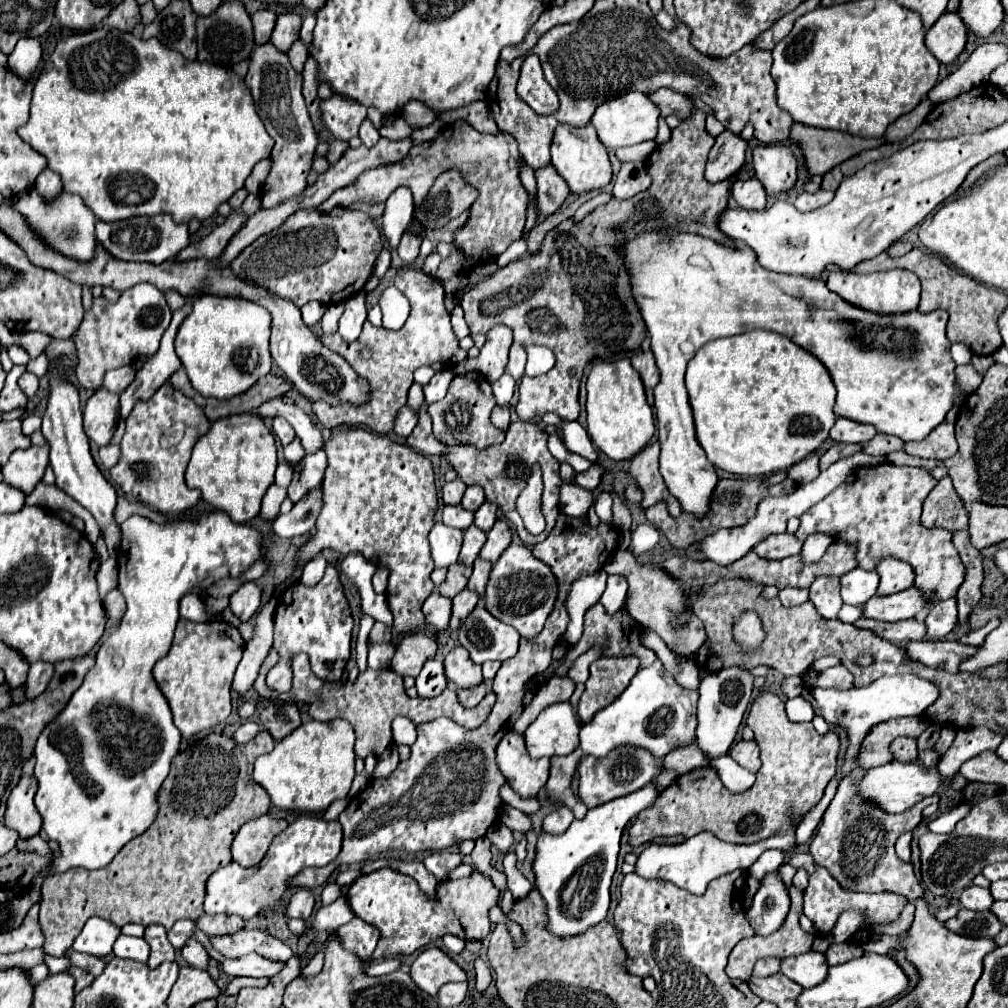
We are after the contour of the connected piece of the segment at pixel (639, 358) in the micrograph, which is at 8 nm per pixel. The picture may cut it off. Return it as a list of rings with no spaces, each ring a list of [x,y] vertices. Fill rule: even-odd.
[[[637,351],[631,355],[631,365],[639,371],[643,385],[645,385],[645,393],[647,393],[647,403],[653,407],[653,389],[659,381],[659,369],[655,365],[653,355],[645,351]]]

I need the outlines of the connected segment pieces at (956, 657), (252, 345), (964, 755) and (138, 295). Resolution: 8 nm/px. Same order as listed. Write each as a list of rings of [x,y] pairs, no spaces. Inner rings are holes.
[[[911,641],[905,643],[905,651],[913,661],[921,661],[927,667],[957,673],[959,663],[973,655],[977,647],[969,647],[959,641]]]
[[[215,295],[197,297],[175,337],[175,351],[193,389],[205,397],[229,399],[245,393],[257,379],[267,375],[271,369],[269,323],[269,311],[261,305],[253,305],[253,301]]]
[[[985,727],[959,729],[953,745],[943,753],[941,761],[937,763],[939,775],[943,779],[951,779],[953,775],[959,773],[959,767],[967,759],[971,759],[971,757],[975,757],[975,755],[979,755],[983,751],[995,751],[1005,737],[1007,735],[993,733],[993,731],[985,729]]]
[[[139,283],[121,293],[117,303],[109,303],[105,297],[93,299],[89,311],[85,311],[81,325],[73,333],[73,343],[77,351],[75,377],[83,389],[97,389],[103,385],[103,377],[111,369],[131,365],[139,355],[153,357],[159,349],[159,339],[171,321],[171,309],[165,295],[153,287]]]

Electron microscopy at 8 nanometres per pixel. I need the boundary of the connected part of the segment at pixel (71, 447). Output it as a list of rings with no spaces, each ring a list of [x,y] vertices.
[[[57,371],[51,375],[51,393],[49,393],[41,431],[47,443],[51,445],[51,467],[57,477],[57,487],[69,493],[79,505],[91,511],[91,515],[97,519],[99,527],[103,529],[100,535],[104,538],[109,554],[113,556],[113,551],[116,551],[121,543],[120,527],[117,527],[113,521],[117,495],[115,495],[113,485],[97,469],[89,453],[89,439],[83,431],[83,413],[79,405],[79,393],[69,381],[63,381]]]

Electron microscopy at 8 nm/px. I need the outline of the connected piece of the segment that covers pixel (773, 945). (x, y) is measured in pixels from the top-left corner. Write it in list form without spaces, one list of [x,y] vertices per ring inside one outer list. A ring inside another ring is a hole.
[[[795,887],[789,889],[789,895],[791,895],[791,909],[787,913],[787,919],[785,923],[779,927],[779,931],[767,935],[767,937],[761,937],[761,935],[753,935],[749,939],[741,939],[735,949],[731,951],[729,955],[729,965],[727,965],[727,975],[733,977],[733,979],[743,979],[743,981],[749,981],[751,977],[751,971],[753,971],[753,965],[757,959],[763,959],[763,957],[791,957],[791,955],[801,955],[805,951],[811,949],[811,943],[813,943],[813,935],[809,933],[801,933],[801,925],[799,925],[799,917],[801,917],[801,909],[803,909],[803,893]]]

